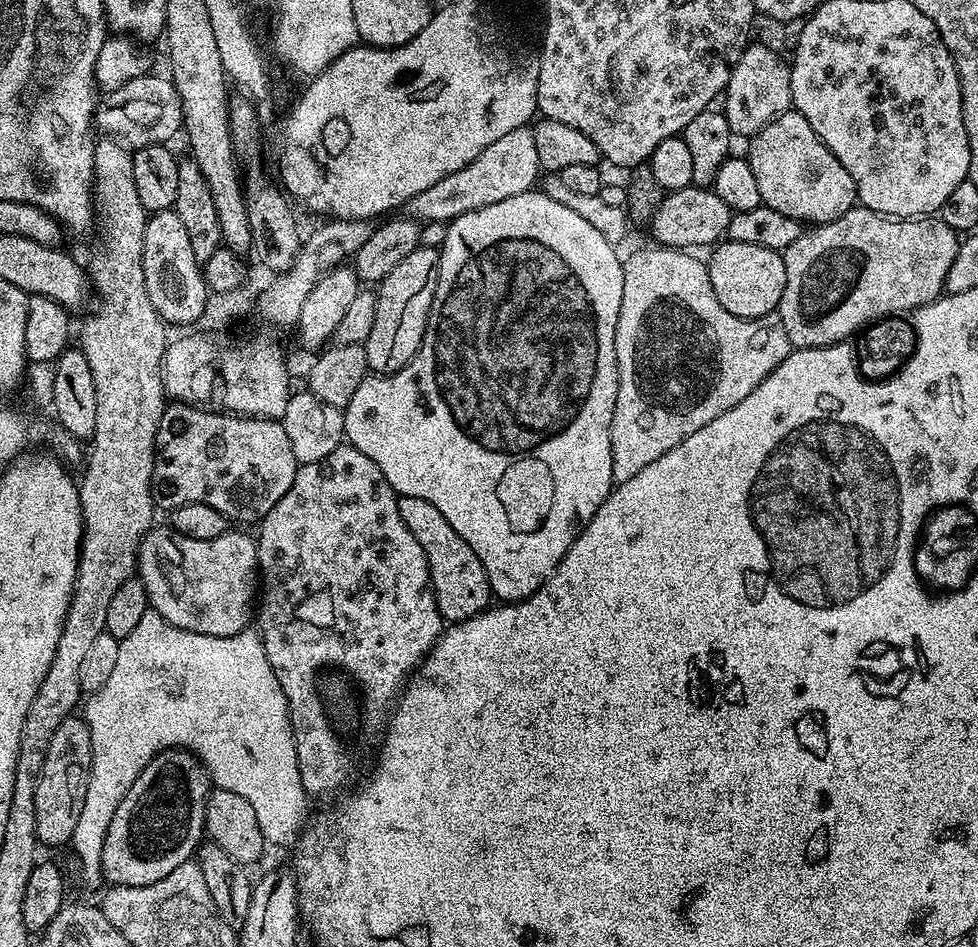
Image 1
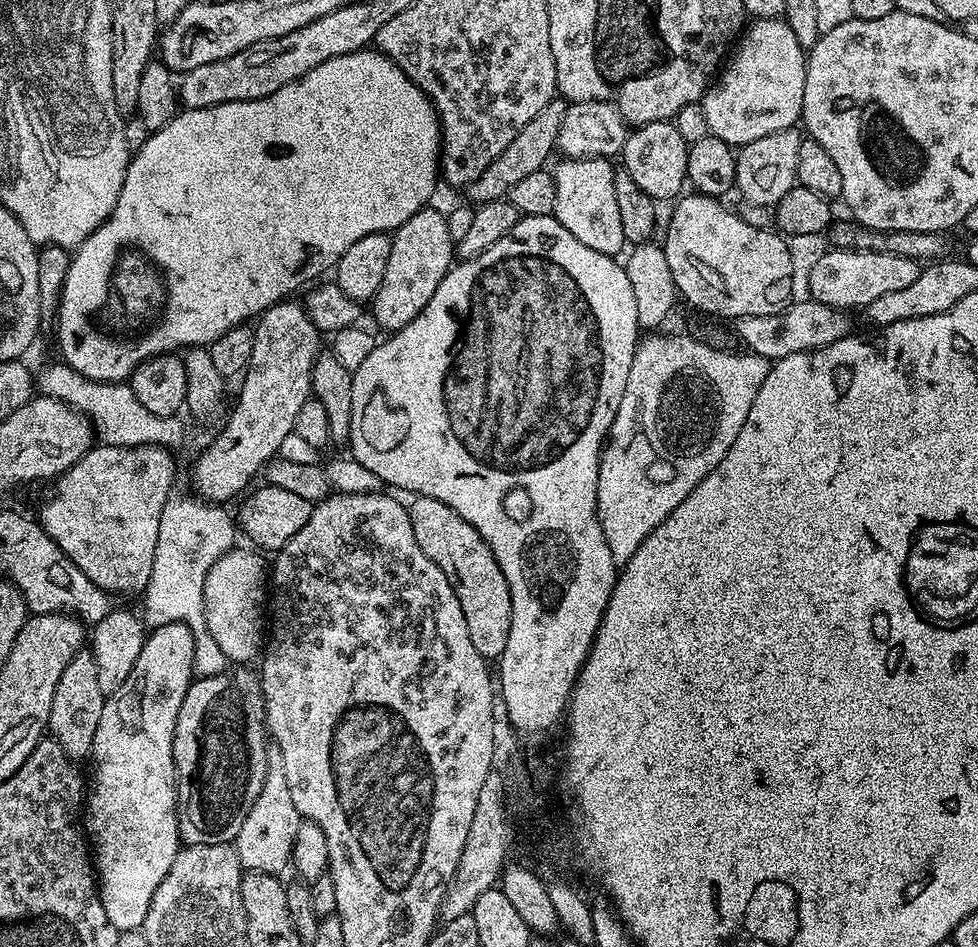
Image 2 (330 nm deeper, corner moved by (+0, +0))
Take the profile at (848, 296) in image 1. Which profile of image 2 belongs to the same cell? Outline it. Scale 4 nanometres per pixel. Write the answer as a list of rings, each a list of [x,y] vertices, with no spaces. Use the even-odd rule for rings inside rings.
[[[828,250],[825,256],[820,256],[812,264],[808,272],[807,295],[818,303],[825,303],[834,309],[853,310],[863,309],[874,298],[882,298],[882,294],[891,294],[894,290],[902,290],[911,286],[918,279],[922,267],[921,261],[902,258],[889,252],[857,252],[855,250]]]

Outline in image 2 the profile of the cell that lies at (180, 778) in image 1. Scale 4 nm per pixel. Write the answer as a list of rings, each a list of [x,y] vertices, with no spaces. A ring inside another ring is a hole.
[[[240,666],[235,670],[220,673],[219,676],[201,676],[193,679],[186,690],[186,698],[182,698],[182,710],[178,710],[178,722],[174,726],[174,766],[176,767],[176,818],[177,830],[181,841],[189,844],[232,844],[239,837],[244,821],[244,813],[254,806],[258,794],[262,794],[262,786],[266,782],[268,762],[270,759],[270,737],[268,725],[264,723],[264,695],[260,692],[260,682],[251,667]]]

